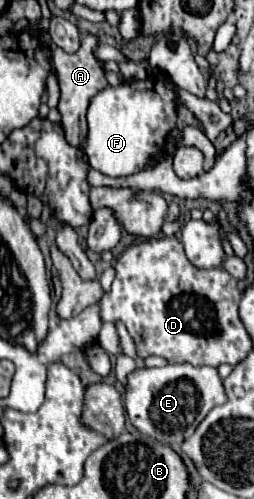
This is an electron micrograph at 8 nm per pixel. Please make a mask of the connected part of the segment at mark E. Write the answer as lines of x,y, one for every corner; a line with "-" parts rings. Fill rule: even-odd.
189,363
165,367
139,367
127,375
125,411
133,427
165,445
181,445
215,407
227,401
221,377
215,367
193,367

